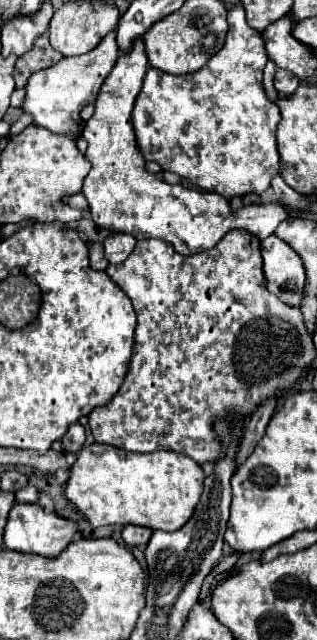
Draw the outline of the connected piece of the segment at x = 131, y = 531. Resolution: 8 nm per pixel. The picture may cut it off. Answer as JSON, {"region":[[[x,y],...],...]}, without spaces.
{"region":[[[124,526],[124,530],[122,530],[122,538],[128,546],[148,544],[150,536],[152,536],[152,530],[144,528],[144,526]]]}

